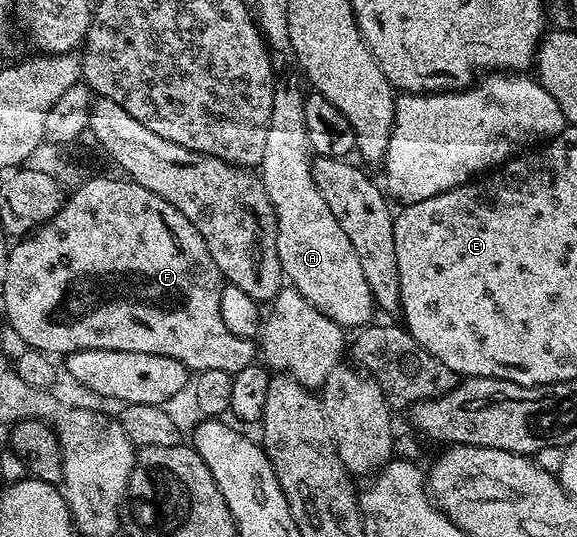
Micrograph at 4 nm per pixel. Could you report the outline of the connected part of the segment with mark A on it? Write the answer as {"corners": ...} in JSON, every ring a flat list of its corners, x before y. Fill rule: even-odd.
{"corners":[[275,85,272,120,268,128,268,144,264,144,260,177,274,209,274,217,278,219,276,252,280,256,285,281,295,286,316,309,323,310,336,324,344,328,367,325,373,319,370,317,376,314,374,297,368,280,364,278,364,268,360,268,360,256,356,256,356,248,352,248,352,240,348,240,344,228,340,228,336,216,332,216,332,208,328,208,324,196,320,196,320,188,314,183,312,151,304,124,304,90,298,86]]}

